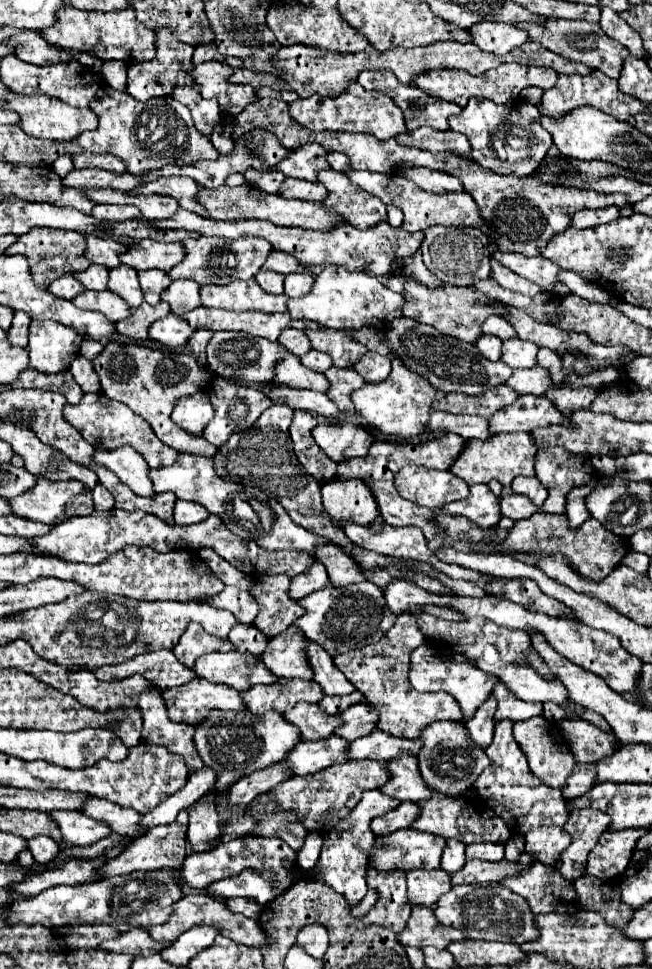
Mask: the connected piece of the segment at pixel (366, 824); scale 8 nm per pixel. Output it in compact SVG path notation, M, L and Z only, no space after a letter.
M378 789L362 793L360 803L348 813L348 817L344 817L342 821L338 821L338 825L334 829L324 833L324 845L322 845L318 863L308 871L294 863L294 867L290 869L292 883L318 881L318 883L330 885L336 893L344 895L346 901L350 901L350 905L356 905L368 891L368 887L366 887L366 865L368 865L366 853L370 853L370 845L374 845L374 833L370 829L370 821L382 813L388 813L394 807L398 807L398 803L392 797L386 797Z

